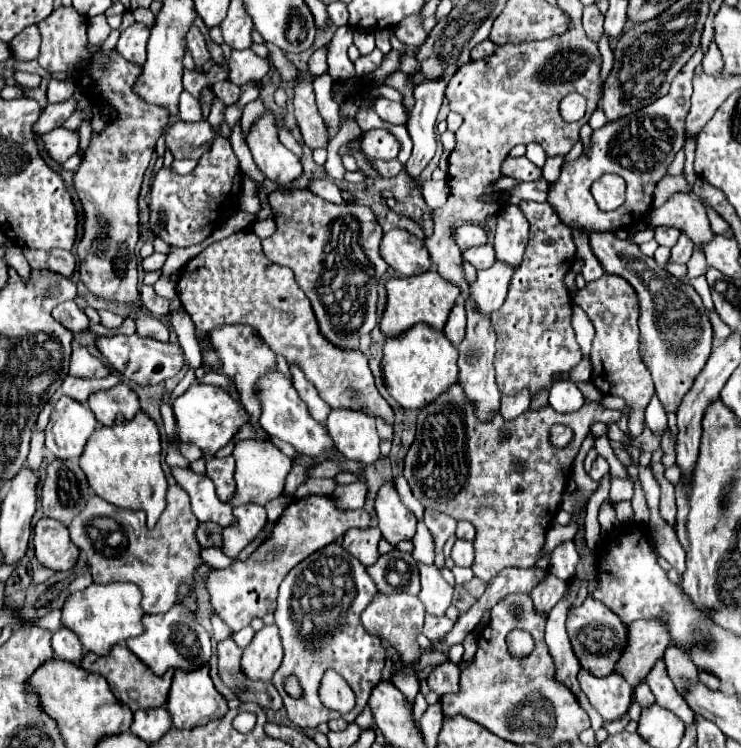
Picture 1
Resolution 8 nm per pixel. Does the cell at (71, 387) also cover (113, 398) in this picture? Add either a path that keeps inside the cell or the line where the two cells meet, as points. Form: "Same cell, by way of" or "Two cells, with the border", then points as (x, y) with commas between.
Two cells, with the border (87, 404), (88, 399), (92, 396), (92, 393), (113, 389), (116, 385), (118, 385), (118, 383), (121, 383), (122, 381)

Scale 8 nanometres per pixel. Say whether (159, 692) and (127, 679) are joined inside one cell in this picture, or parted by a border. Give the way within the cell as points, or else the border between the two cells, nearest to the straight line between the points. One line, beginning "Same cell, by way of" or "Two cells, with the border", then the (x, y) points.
Same cell, by way of (143, 685)

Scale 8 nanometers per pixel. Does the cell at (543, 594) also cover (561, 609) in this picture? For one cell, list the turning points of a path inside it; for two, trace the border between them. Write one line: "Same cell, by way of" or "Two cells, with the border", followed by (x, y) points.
Two cells, with the border (547, 612), (550, 612), (557, 605), (557, 602), (560, 601), (560, 599), (563, 596), (565, 596), (566, 593), (568, 593), (568, 583)

